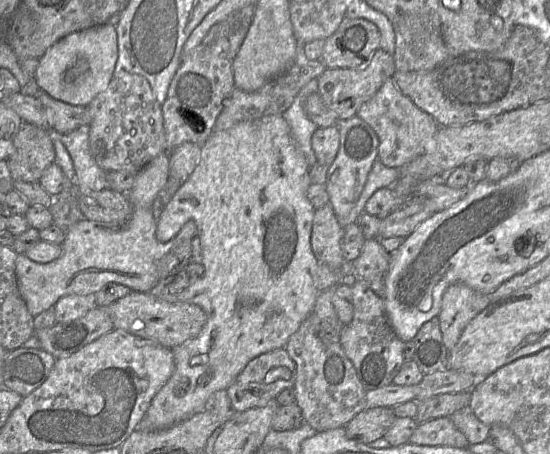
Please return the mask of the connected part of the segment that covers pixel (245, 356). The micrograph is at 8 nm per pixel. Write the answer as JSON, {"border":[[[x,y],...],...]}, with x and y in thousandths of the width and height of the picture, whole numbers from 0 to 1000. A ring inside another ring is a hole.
{"border":[[[496,251],[467,262],[445,264],[427,273],[416,284],[387,289],[365,319],[364,348],[351,379],[296,454],[295,465],[285,480],[284,526],[291,533],[305,533],[324,515],[340,487],[351,485],[356,493],[358,520],[364,529],[367,577],[351,577],[351,568],[345,564],[336,581],[327,584],[324,579],[315,590],[311,604],[300,608],[296,617],[291,615],[271,645],[305,665],[338,665],[356,670],[375,689],[376,707],[356,742],[336,751],[329,760],[311,767],[318,795],[315,824],[302,846],[278,874],[273,894],[247,945],[269,952],[291,949],[369,905],[378,874],[396,859],[413,859],[453,795],[476,778],[498,769],[518,767],[527,740],[542,727],[553,703],[567,687],[575,656],[582,643],[576,632],[576,597],[582,577],[567,553],[564,531],[567,491],[575,463],[556,430],[564,405],[564,366],[556,346],[533,308],[527,282],[513,251]],[[349,581],[362,584],[364,588],[356,588],[353,604],[347,604],[345,626],[331,641],[311,643],[309,628],[313,632],[318,630],[315,623],[322,619],[325,599]]]}

